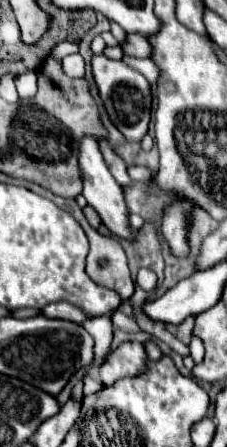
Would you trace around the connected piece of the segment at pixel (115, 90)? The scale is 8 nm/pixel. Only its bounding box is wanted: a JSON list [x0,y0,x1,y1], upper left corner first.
[92,56,152,142]

